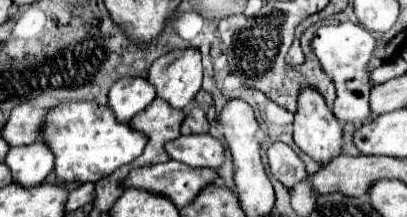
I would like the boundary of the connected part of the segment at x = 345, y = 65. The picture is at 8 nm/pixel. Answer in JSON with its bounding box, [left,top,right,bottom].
[310,22,376,122]

